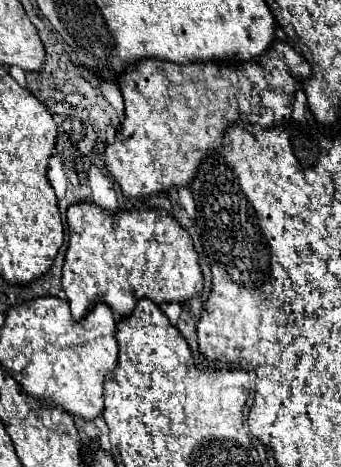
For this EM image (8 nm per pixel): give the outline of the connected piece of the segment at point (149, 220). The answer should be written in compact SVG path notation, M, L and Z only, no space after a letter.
M78 202L68 206L66 222L70 242L62 268L62 288L74 320L82 320L100 300L118 316L128 316L140 298L162 304L200 296L202 272L192 238L166 210L110 212L94 202Z

